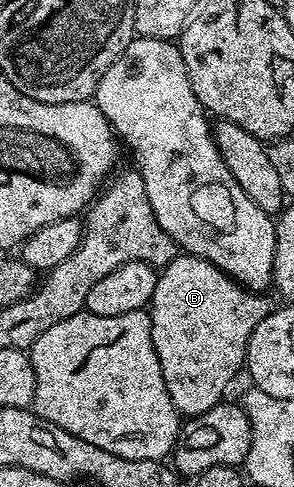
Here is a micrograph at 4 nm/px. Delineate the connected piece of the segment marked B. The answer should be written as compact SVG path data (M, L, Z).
M187 252L177 253L176 257L169 260L156 275L156 287L154 288L154 296L150 303L150 313L152 315L152 343L160 357L160 367L162 368L162 376L166 380L166 392L170 392L170 400L174 400L174 408L182 416L195 416L206 412L210 408L221 405L224 393L228 390L228 385L236 378L236 373L243 371L246 366L248 357L248 345L250 344L250 336L254 332L254 328L258 328L258 324L262 324L262 320L270 312L270 305L264 299L265 295L260 292L245 290L239 282L226 272L219 270L214 264L210 264L204 258L195 258L193 254Z

